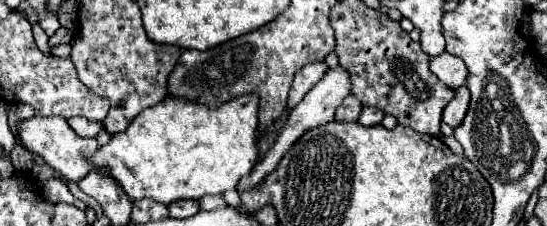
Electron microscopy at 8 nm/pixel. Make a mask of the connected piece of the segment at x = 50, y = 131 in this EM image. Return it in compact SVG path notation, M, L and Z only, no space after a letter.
M33 116L27 120L21 120L17 124L17 138L21 142L23 148L27 148L29 152L41 156L53 170L61 172L65 178L77 182L83 180L89 172L91 166L87 164L87 156L91 156L99 144L95 138L81 138L73 132L73 128L67 124L65 118L59 116L51 116L51 118L41 118L41 116Z

